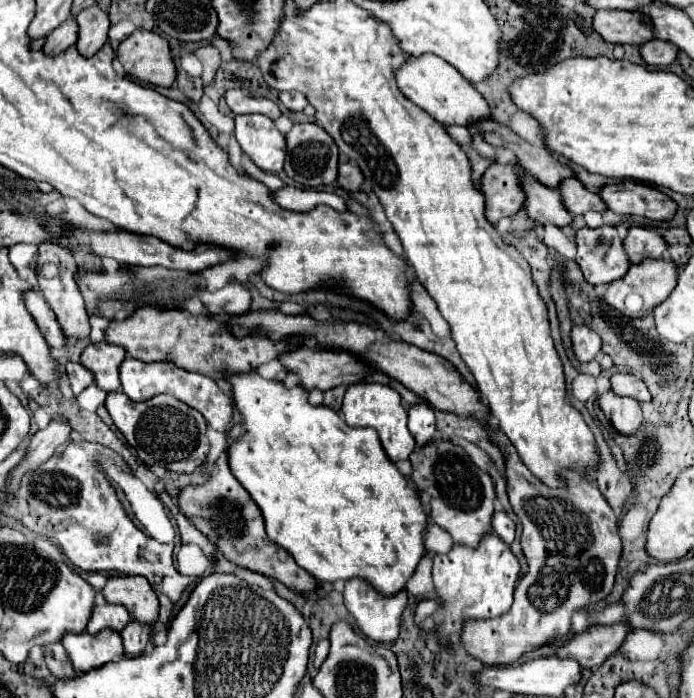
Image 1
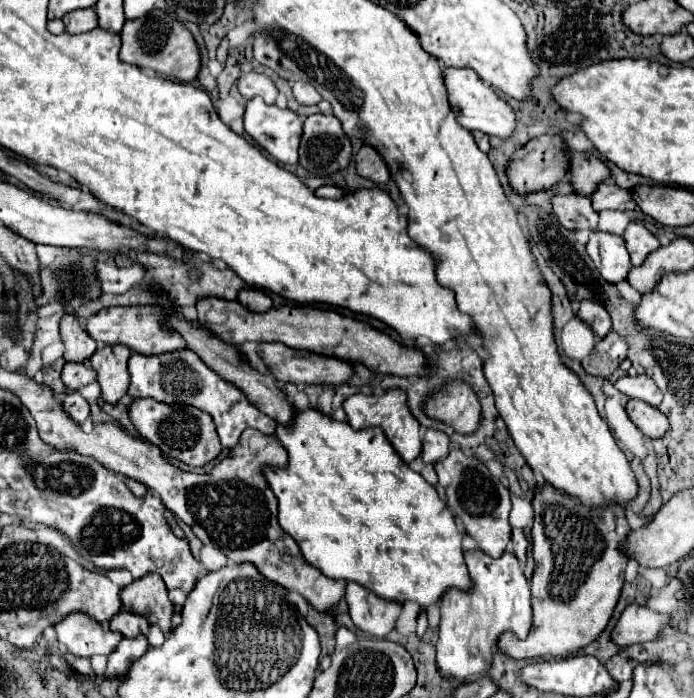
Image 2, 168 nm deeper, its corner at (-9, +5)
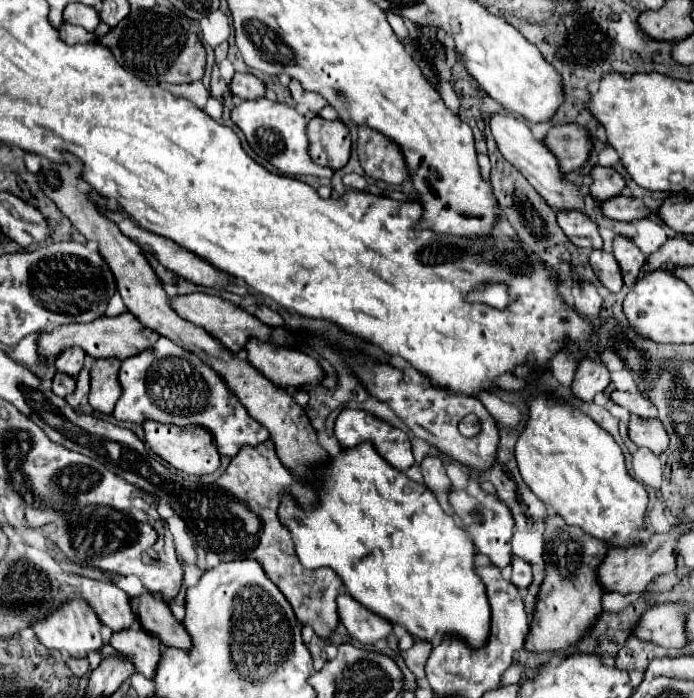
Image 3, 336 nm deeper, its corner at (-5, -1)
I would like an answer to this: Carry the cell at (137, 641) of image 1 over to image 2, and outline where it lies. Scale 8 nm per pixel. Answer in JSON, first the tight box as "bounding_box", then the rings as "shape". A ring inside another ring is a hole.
{"bounding_box":[105,636,149,678],"shape":[[[137,636],[137,638],[123,638],[119,642],[119,646],[115,648],[115,652],[111,652],[107,656],[107,670],[105,670],[105,678],[121,678],[123,672],[127,672],[127,668],[139,658],[143,656],[143,652],[147,652],[149,644],[145,636]]]}

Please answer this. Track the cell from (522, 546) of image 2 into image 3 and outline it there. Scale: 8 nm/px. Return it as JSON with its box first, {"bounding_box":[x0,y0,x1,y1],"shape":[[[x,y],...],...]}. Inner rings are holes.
{"bounding_box":[511,556,531,588],"shape":[[[513,556],[513,560],[511,560],[511,568],[513,568],[513,572],[511,572],[511,582],[517,586],[517,588],[527,588],[529,584],[531,584],[531,566],[521,558],[521,556]]]}

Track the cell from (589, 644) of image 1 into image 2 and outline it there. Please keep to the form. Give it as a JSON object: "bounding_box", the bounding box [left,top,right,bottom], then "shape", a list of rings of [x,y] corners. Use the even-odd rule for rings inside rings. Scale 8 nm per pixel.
{"bounding_box":[611,604,669,646],"shape":[[[631,604],[623,610],[615,630],[611,632],[611,638],[619,646],[655,640],[661,636],[665,624],[669,624],[669,616],[653,612],[647,606]]]}

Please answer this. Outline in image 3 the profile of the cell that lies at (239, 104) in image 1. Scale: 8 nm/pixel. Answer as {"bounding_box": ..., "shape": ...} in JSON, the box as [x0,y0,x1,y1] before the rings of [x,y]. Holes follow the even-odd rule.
{"bounding_box":[229,74,265,100],"shape":[[[235,74],[229,90],[241,100],[259,100],[265,96],[265,84],[253,74]]]}

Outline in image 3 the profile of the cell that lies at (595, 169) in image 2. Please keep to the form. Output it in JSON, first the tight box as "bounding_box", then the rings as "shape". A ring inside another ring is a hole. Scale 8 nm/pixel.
{"bounding_box":[589,166,625,202],"shape":[[[593,166],[591,172],[591,186],[589,186],[589,194],[603,202],[605,198],[611,198],[611,196],[617,196],[621,194],[621,190],[625,188],[625,180],[613,170],[613,168],[603,168],[603,166]]]}

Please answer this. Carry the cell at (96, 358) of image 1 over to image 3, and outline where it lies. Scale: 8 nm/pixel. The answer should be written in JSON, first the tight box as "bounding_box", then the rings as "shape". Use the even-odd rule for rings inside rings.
{"bounding_box":[89,358,121,414],"shape":[[[99,358],[91,366],[91,392],[89,404],[101,414],[111,414],[117,400],[121,398],[121,384],[117,380],[121,360],[119,358]]]}

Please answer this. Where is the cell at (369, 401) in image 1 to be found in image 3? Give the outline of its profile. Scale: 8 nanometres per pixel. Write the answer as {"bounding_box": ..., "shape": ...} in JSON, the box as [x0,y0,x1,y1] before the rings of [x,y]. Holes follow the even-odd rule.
{"bounding_box":[335,406,415,472],"shape":[[[349,406],[343,408],[341,414],[337,416],[337,422],[335,422],[335,436],[337,436],[337,440],[339,440],[339,444],[341,444],[343,448],[353,448],[353,446],[357,446],[357,444],[361,444],[361,442],[365,442],[365,440],[373,442],[373,446],[377,448],[377,452],[379,452],[393,468],[397,468],[397,470],[401,470],[401,472],[405,472],[407,468],[411,468],[411,466],[415,464],[413,452],[411,452],[411,440],[409,440],[409,436],[407,436],[403,430],[399,430],[399,428],[387,424],[385,420],[373,416],[371,412],[367,412],[367,410],[363,410],[363,408],[349,408]]]}

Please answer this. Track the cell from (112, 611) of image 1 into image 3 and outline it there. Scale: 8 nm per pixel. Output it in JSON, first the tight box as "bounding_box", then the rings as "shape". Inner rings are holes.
{"bounding_box":[109,628,161,680],"shape":[[[127,628],[127,630],[113,632],[109,644],[119,654],[123,652],[123,656],[131,658],[131,662],[141,674],[145,674],[149,680],[153,678],[153,672],[159,662],[159,654],[161,654],[159,638],[143,632],[141,628]]]}

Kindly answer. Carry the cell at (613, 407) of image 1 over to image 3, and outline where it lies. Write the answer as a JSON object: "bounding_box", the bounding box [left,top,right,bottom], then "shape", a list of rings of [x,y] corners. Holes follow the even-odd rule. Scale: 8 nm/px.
{"bounding_box":[629,414,669,454],"shape":[[[631,414],[629,438],[637,446],[645,446],[655,454],[661,454],[669,446],[669,436],[657,418],[639,418]]]}

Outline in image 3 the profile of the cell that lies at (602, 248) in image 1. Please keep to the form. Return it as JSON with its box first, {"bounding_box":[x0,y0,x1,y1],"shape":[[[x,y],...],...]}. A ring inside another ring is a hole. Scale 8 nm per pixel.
{"bounding_box":[589,250,623,292],"shape":[[[593,250],[589,256],[589,264],[597,276],[597,280],[611,292],[619,292],[623,286],[623,278],[621,278],[621,270],[619,264],[615,260],[615,256],[611,252],[605,250]]]}

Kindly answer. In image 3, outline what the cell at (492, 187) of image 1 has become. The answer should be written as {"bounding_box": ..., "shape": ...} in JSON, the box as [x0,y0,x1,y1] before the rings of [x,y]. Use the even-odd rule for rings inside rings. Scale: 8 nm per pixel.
{"bounding_box":[543,124,591,174],"shape":[[[575,124],[553,126],[543,142],[559,158],[561,174],[569,174],[571,170],[583,166],[589,158],[591,140],[587,138],[583,126],[575,126]]]}

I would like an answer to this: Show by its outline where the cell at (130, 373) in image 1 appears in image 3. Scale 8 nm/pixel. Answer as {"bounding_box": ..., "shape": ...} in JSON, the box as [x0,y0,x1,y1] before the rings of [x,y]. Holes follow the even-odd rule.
{"bounding_box":[113,336,269,456],"shape":[[[163,336],[151,350],[123,360],[119,382],[123,386],[123,394],[113,410],[113,416],[117,420],[137,424],[143,424],[145,420],[157,420],[177,426],[203,426],[213,434],[221,456],[235,456],[243,444],[257,446],[269,438],[267,428],[247,414],[247,410],[229,392],[215,370]]]}

